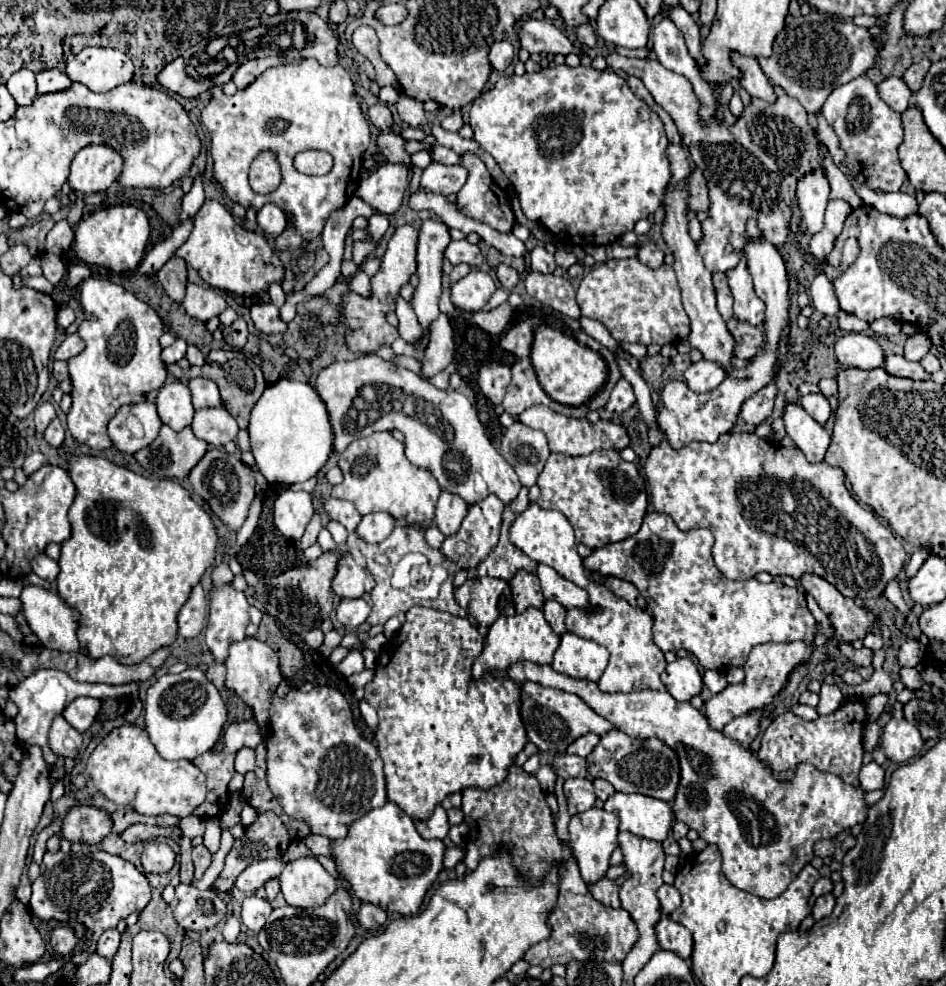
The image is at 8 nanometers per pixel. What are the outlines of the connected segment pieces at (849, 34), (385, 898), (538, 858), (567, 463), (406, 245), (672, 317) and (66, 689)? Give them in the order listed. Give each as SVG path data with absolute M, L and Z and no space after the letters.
M812 9L806 17L800 15L796 21L788 23L774 41L774 53L768 59L760 59L762 71L768 79L782 87L790 97L798 99L808 113L814 113L818 119L818 135L824 145L830 149L834 163L848 175L848 167L844 167L844 155L840 155L840 147L836 147L836 135L822 117L822 105L826 97L840 85L852 81L854 77L864 75L876 61L878 47L874 37L866 27L858 27L852 21L834 19L830 15L818 13Z
M392 801L360 817L350 827L346 839L332 841L334 861L352 885L354 897L400 915L416 915L420 911L426 891L444 869L444 851L444 841L422 839L412 817Z
M512 765L506 779L492 789L470 789L462 801L464 821L470 825L470 833L476 839L468 841L466 867L474 871L484 857L496 857L504 847L512 857L516 873L530 885L538 887L546 881L552 867L558 869L558 899L554 909L548 913L548 925L552 929L550 937L532 945L524 961L528 965L552 967L568 965L570 961L616 961L622 963L624 957L638 941L638 927L626 909L612 909L596 899L588 891L578 863L568 845L556 837L554 815L546 805L546 795L542 793L534 775L526 773L522 767Z
M594 451L584 457L568 457L552 453L538 475L540 507L562 511L574 527L576 541L590 549L632 537L646 515L648 497L644 479L634 463L620 459L618 451Z
M412 225L396 227L394 235L388 239L386 253L382 257L380 271L372 277L372 297L360 297L356 293L348 293L344 299L344 315L350 327L350 335L346 335L346 343L352 351L374 353L380 345L390 345L398 337L398 329L386 321L386 313L394 309L394 299L404 283L410 281L410 275L416 271L416 243L418 231Z
M636 257L604 261L584 275L576 293L576 301L582 315L604 323L618 343L640 343L646 347L652 343L668 345L686 339L690 331L680 289L676 287L676 275L672 275L672 267L666 263L654 271Z
M40 669L36 673L32 673L30 677L26 677L20 685L16 685L10 691L10 699L18 707L18 715L14 717L18 741L22 745L40 745L44 749L46 761L50 765L54 765L56 763L56 755L46 745L46 737L48 737L48 729L52 725L52 719L56 715L60 715L68 703L72 703L76 697L84 697L84 695L86 697L98 697L98 699L118 697L118 695L138 697L138 685L136 683L130 683L130 685L94 685L94 683L80 683L80 681L74 681L72 677L68 677L64 671L58 671L58 669Z

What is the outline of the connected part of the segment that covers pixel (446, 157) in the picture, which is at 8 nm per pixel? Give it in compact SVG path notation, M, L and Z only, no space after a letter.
M434 145L432 151L430 151L430 155L432 155L432 159L434 159L436 163L442 163L442 165L456 165L456 163L460 161L458 153L454 153L452 149L442 147L442 145Z

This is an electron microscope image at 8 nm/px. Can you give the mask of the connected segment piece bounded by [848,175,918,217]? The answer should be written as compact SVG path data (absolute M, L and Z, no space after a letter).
M848 175L848 179L852 181L860 199L866 205L876 207L878 211L884 211L884 213L896 215L896 217L912 215L918 211L918 203L916 203L914 195L902 193L902 191L898 191L898 193L876 193L876 191L870 191L868 187L856 187L856 179L852 179L852 175Z

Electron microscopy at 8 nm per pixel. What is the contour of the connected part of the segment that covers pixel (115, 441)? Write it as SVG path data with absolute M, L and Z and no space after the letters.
M146 399L142 403L122 405L108 423L112 445L122 453L136 453L152 443L162 427L156 413L156 403Z

